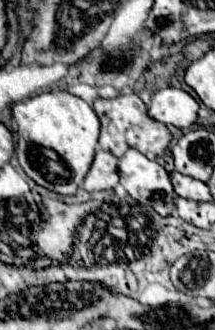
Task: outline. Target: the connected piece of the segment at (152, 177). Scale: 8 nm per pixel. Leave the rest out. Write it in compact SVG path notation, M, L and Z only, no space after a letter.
M128 150L118 164L120 184L142 206L152 206L160 216L176 216L174 188L166 168L148 160L138 150Z

